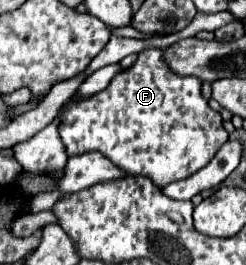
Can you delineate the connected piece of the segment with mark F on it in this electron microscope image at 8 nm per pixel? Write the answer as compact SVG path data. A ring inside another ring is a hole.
M160 50L140 52L134 66L122 70L118 76L114 76L114 80L110 80L110 88L106 88L106 92L98 92L98 96L88 96L86 100L78 100L78 94L74 94L62 106L58 130L68 156L92 150L102 152L126 174L146 176L160 188L170 182L188 178L190 174L204 168L228 140L220 112L214 112L202 98L202 82L192 76L180 78L170 72L170 68L166 68L162 60Z

